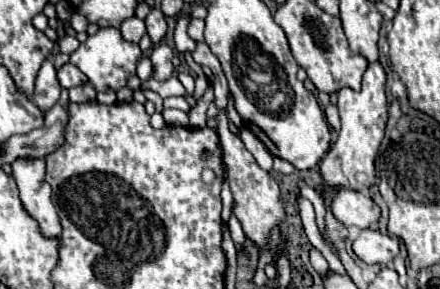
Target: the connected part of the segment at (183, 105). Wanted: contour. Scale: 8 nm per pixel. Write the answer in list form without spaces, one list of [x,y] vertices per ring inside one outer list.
[[[182,96],[180,97],[168,97],[163,100],[163,106],[166,108],[177,108],[184,111],[187,115],[190,111],[190,105],[186,99]]]

